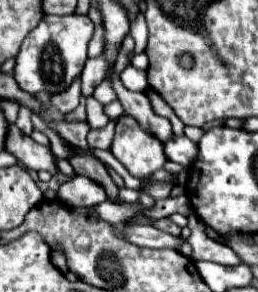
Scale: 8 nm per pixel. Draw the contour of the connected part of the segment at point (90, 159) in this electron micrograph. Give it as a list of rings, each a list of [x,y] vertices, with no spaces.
[[[77,151],[73,157],[69,157],[69,163],[71,163],[71,167],[75,169],[77,175],[85,175],[85,177],[97,181],[99,185],[105,187],[109,199],[111,199],[111,201],[117,201],[115,197],[117,197],[117,191],[119,191],[119,189],[117,189],[117,185],[111,181],[109,173],[105,171],[105,165],[103,165],[93,153],[89,153],[89,151]]]

